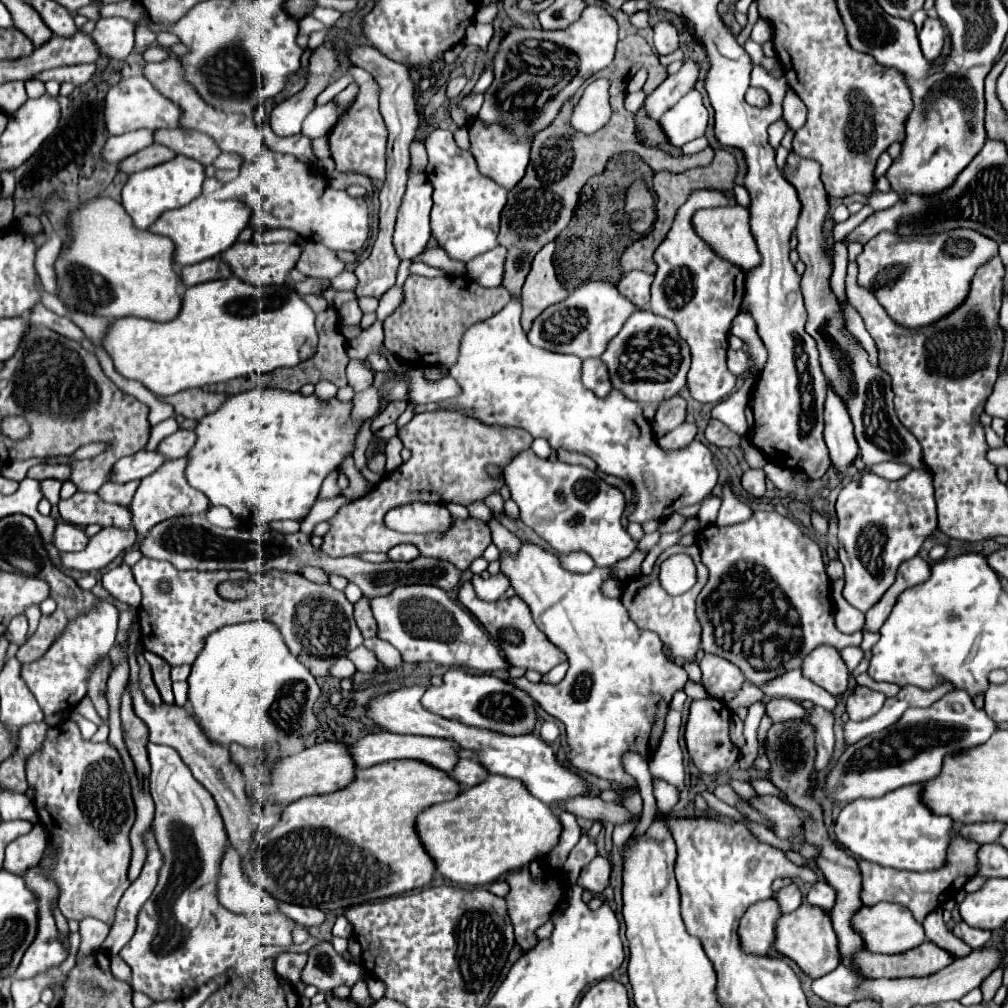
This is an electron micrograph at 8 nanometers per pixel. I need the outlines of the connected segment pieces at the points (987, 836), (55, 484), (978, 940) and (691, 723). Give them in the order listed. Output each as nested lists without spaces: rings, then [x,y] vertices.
[[[982,822],[982,824],[966,824],[960,828],[960,836],[978,844],[988,844],[996,842],[1000,832],[1004,830],[1004,824],[1000,822]]]
[[[42,480],[42,482],[40,482],[40,490],[42,490],[44,498],[46,498],[52,506],[56,506],[58,500],[60,500],[60,486],[62,486],[60,480]]]
[[[958,922],[954,926],[954,936],[958,936],[960,940],[964,940],[968,946],[972,946],[974,950],[976,948],[982,948],[988,940],[990,940],[990,932],[988,930],[978,930],[978,928],[972,928],[968,926],[966,922]]]
[[[704,698],[704,700],[694,700],[690,704],[690,716],[686,724],[686,746],[690,758],[694,760],[700,772],[718,774],[736,764],[738,748],[732,744],[728,736],[728,724],[730,724],[730,710],[722,700]]]

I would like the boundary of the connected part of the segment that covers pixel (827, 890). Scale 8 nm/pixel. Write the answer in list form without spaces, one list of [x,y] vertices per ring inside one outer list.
[[[816,882],[816,884],[810,888],[806,900],[808,900],[812,906],[818,906],[818,908],[830,912],[832,906],[834,906],[834,902],[836,902],[836,892],[834,892],[834,888],[832,888],[830,884],[826,884],[826,882]]]

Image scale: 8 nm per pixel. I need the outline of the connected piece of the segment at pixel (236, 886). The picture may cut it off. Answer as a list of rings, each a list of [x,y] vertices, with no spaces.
[[[228,844],[222,860],[220,860],[220,872],[218,872],[218,900],[224,908],[236,914],[250,914],[250,912],[260,912],[260,914],[270,914],[270,912],[280,912],[278,902],[262,892],[260,888],[252,888],[248,880],[244,880],[242,868],[240,866],[240,854]]]

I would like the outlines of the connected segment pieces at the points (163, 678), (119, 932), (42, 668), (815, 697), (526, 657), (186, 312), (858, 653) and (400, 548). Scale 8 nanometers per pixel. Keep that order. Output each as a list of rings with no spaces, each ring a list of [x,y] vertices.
[[[144,652],[144,658],[148,660],[148,664],[152,666],[152,674],[154,674],[154,682],[162,694],[162,700],[166,704],[174,704],[174,694],[172,694],[172,680],[170,680],[170,666],[166,660],[162,660],[160,656],[152,654],[152,652]]]
[[[148,832],[148,860],[142,868],[142,874],[132,882],[132,886],[124,892],[118,908],[116,908],[116,920],[110,928],[108,938],[102,944],[102,952],[106,952],[108,956],[116,956],[124,944],[130,942],[130,938],[134,936],[136,930],[136,918],[138,912],[142,908],[142,904],[148,900],[148,896],[152,894],[152,888],[156,886],[156,876],[162,864],[162,856],[160,850],[156,848],[156,840],[152,836],[152,832]]]
[[[100,600],[100,604],[92,612],[76,618],[40,660],[22,666],[22,678],[46,716],[56,712],[70,712],[86,696],[86,680],[92,674],[98,660],[112,650],[116,626],[116,606]]]
[[[802,670],[796,672],[786,672],[786,676],[780,676],[780,680],[774,680],[772,684],[766,684],[762,692],[770,698],[784,696],[790,700],[810,700],[816,706],[824,706],[828,710],[834,710],[836,706],[836,696],[808,680]]]
[[[466,582],[458,590],[458,600],[480,620],[480,624],[494,638],[498,648],[502,648],[502,652],[508,656],[508,664],[522,666],[522,668],[546,674],[548,670],[552,670],[560,662],[566,662],[566,654],[560,648],[556,648],[546,638],[544,632],[540,632],[536,628],[536,624],[532,620],[532,614],[530,614],[530,608],[528,608],[528,604],[520,596],[500,598],[496,602],[484,602],[484,600],[480,600],[476,596],[476,592],[472,588],[472,582]]]
[[[236,276],[188,288],[182,296],[180,314],[172,322],[152,322],[128,316],[112,320],[104,332],[104,350],[114,360],[116,372],[128,380],[144,384],[158,396],[172,396],[186,388],[202,388],[206,384],[218,384],[254,372],[272,372],[276,368],[296,366],[316,352],[316,344],[318,334],[314,328],[314,312],[308,304],[304,304],[300,294],[286,284],[254,288]]]
[[[848,646],[848,648],[840,650],[840,656],[842,656],[842,660],[846,662],[846,666],[852,672],[858,666],[858,662],[864,658],[864,650],[860,646]]]
[[[398,544],[398,546],[394,546],[394,548],[388,552],[388,556],[390,556],[394,562],[396,562],[396,560],[410,562],[410,560],[418,558],[420,552],[418,552],[418,548],[412,546],[412,544]]]

